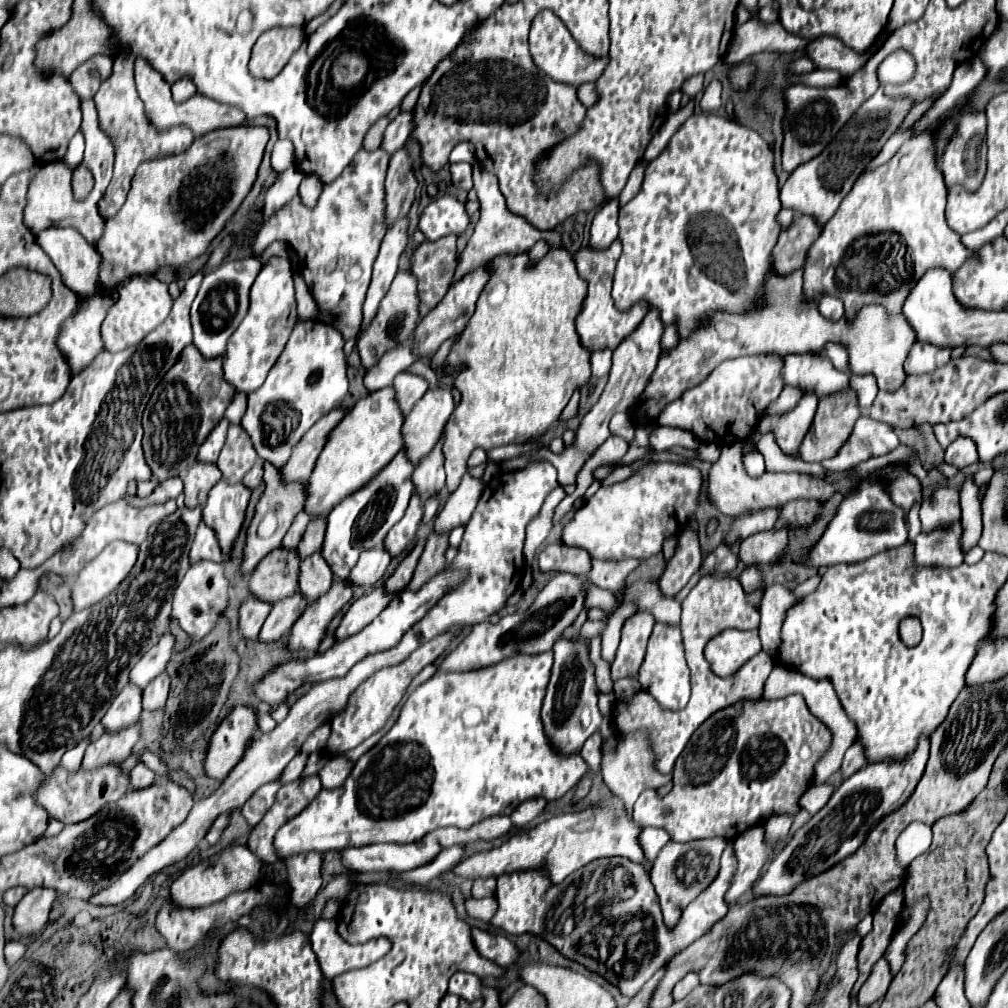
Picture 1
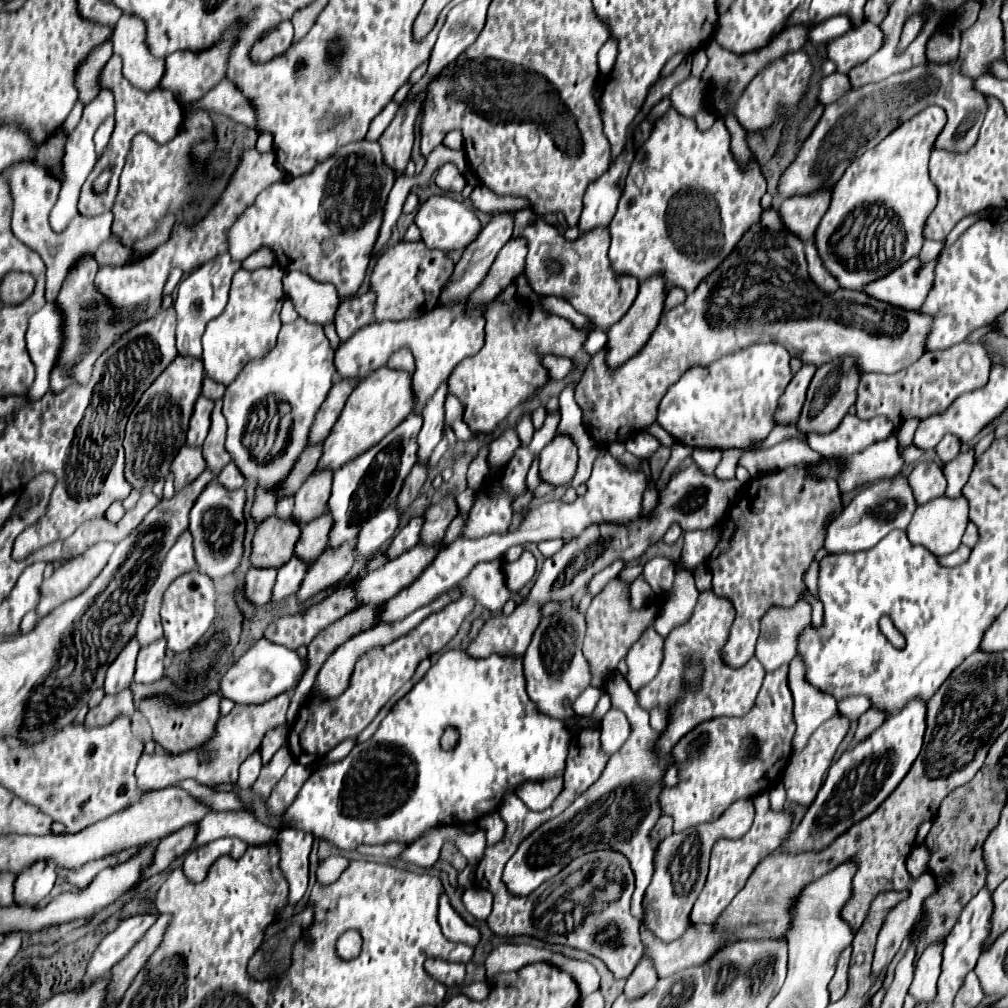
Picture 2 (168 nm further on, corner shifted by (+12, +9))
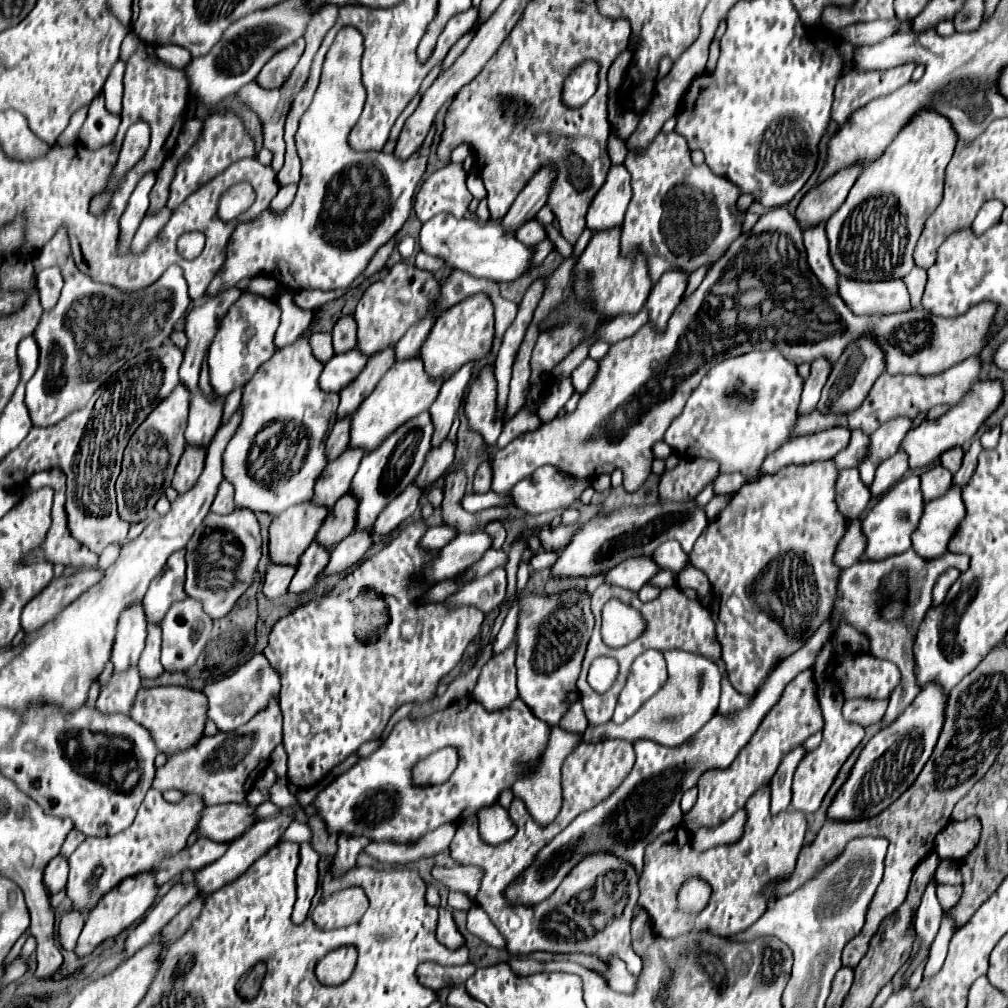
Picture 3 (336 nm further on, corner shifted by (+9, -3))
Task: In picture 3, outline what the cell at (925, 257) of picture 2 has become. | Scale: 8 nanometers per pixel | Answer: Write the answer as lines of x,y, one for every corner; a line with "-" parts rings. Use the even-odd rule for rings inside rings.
913,268
911,274
907,278
903,278
907,288
909,288
909,294
911,294
911,304
913,308
917,306
919,308
919,300
923,296
923,288
925,288
925,282
927,282
927,270
925,268

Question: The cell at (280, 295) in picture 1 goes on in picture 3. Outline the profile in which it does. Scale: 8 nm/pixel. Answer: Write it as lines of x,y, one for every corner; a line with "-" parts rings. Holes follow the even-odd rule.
243,292
241,298
229,308
221,328
209,348
209,380
219,396
227,396
235,388
245,386
257,368
275,354
275,332
279,328
281,310
275,300
261,294

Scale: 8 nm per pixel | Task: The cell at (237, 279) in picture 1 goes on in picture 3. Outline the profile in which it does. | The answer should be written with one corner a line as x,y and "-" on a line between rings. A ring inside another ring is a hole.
225,288
225,292
221,292
221,296
203,296
203,300
199,304
195,304
187,314
185,314
185,334
187,334
187,346
183,350
183,362
179,368
179,376
181,380
187,384
187,388
191,392
197,392
197,380
199,380
199,372
201,372
201,364
207,358
207,350
221,326
221,320
225,318
227,310
231,308
231,304
241,296
239,288

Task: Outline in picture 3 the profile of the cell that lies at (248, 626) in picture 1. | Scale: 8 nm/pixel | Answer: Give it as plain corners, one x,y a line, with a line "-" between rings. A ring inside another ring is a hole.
269,564
267,566
267,574
265,574
265,582
263,582
263,596
267,600
275,600
281,594
287,594
287,586
293,578
295,566
283,566
283,564

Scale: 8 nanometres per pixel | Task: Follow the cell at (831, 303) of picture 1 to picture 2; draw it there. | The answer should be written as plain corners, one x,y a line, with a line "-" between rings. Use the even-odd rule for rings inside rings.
810,238
810,240
806,242
806,260
808,260
810,278
818,284
818,288
822,288
824,292
834,292
834,290
838,290
838,280
824,268
824,264
822,264
822,260
820,260
820,256
818,256
814,238

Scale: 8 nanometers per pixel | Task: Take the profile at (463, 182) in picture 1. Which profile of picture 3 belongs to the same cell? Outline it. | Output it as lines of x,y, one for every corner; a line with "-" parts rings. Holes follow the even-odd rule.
447,164
445,168
433,172
419,188
415,196
415,212
421,222
449,212
455,218
463,218
473,196
465,186
467,172
461,164

